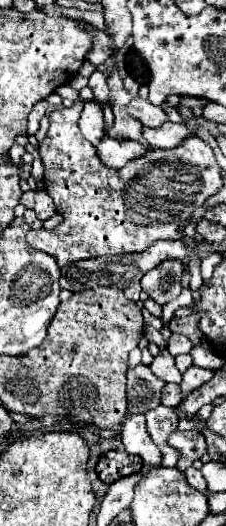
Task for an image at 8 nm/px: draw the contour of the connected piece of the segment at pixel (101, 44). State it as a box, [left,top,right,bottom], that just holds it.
[85,24,113,66]

